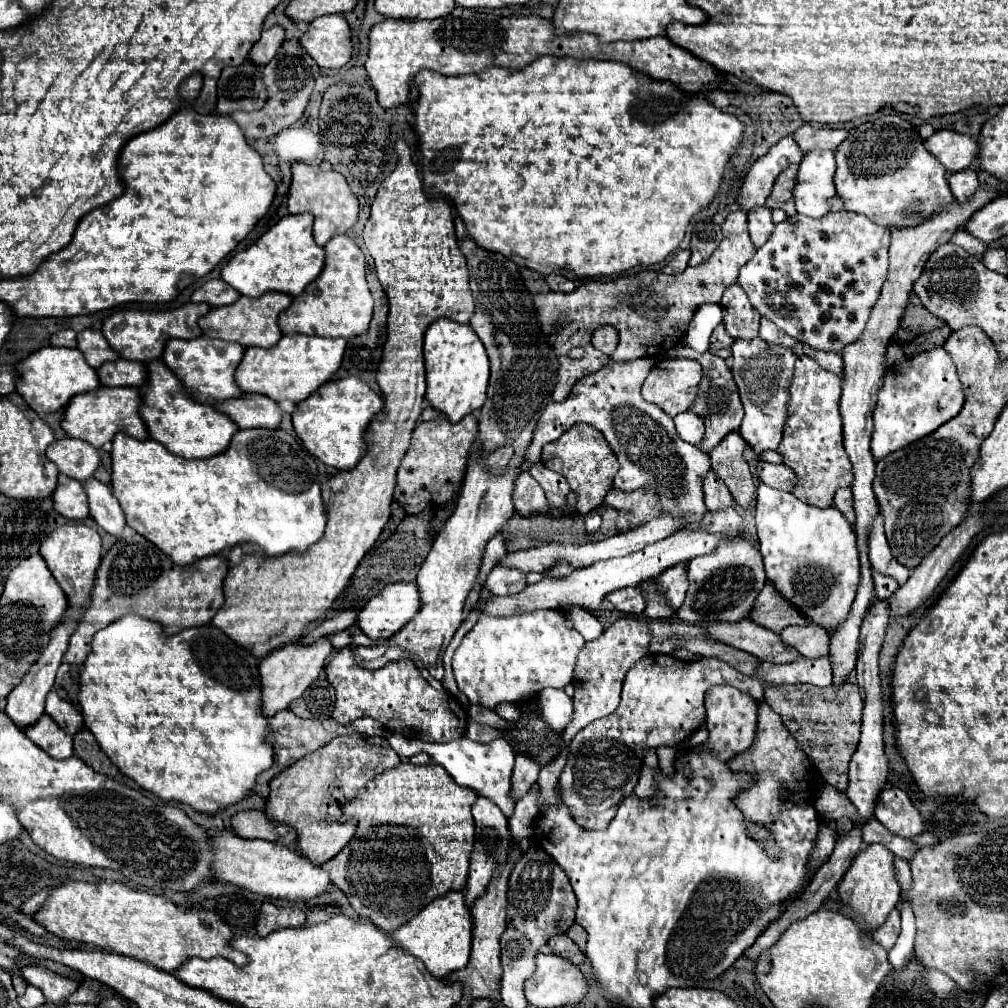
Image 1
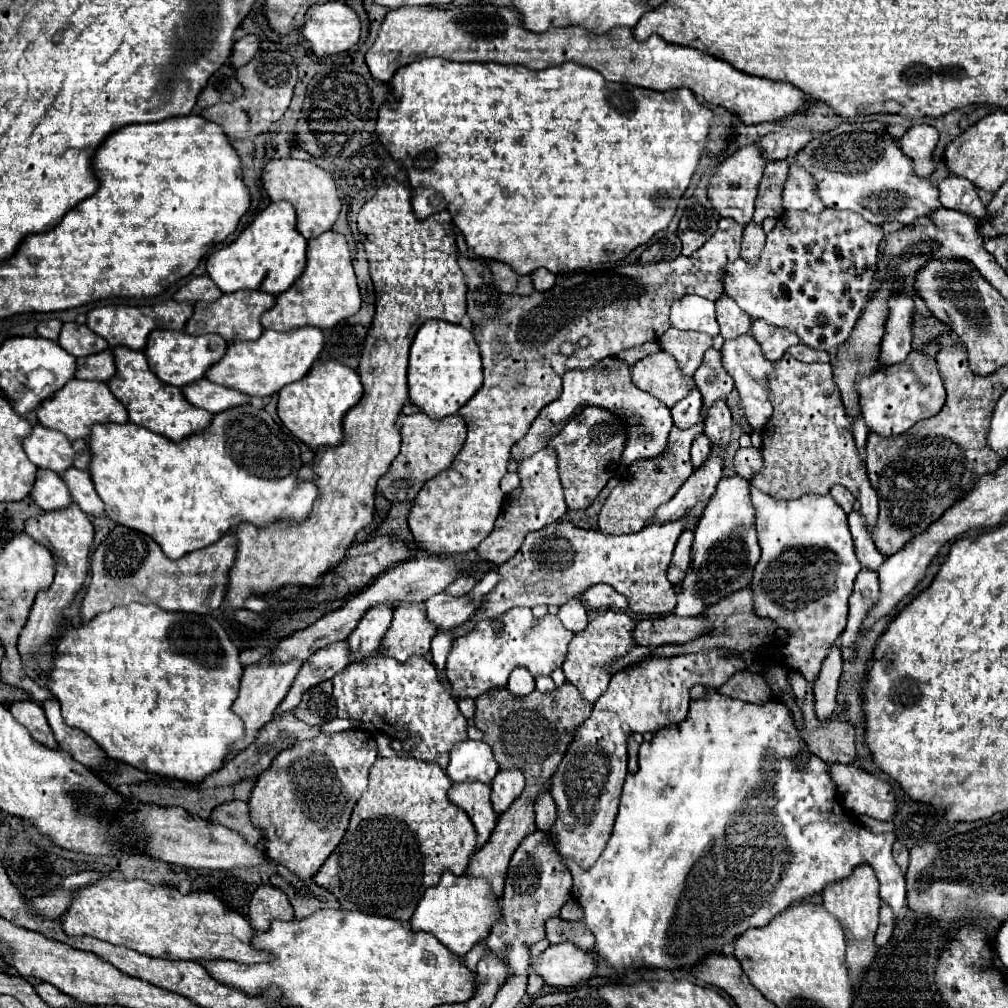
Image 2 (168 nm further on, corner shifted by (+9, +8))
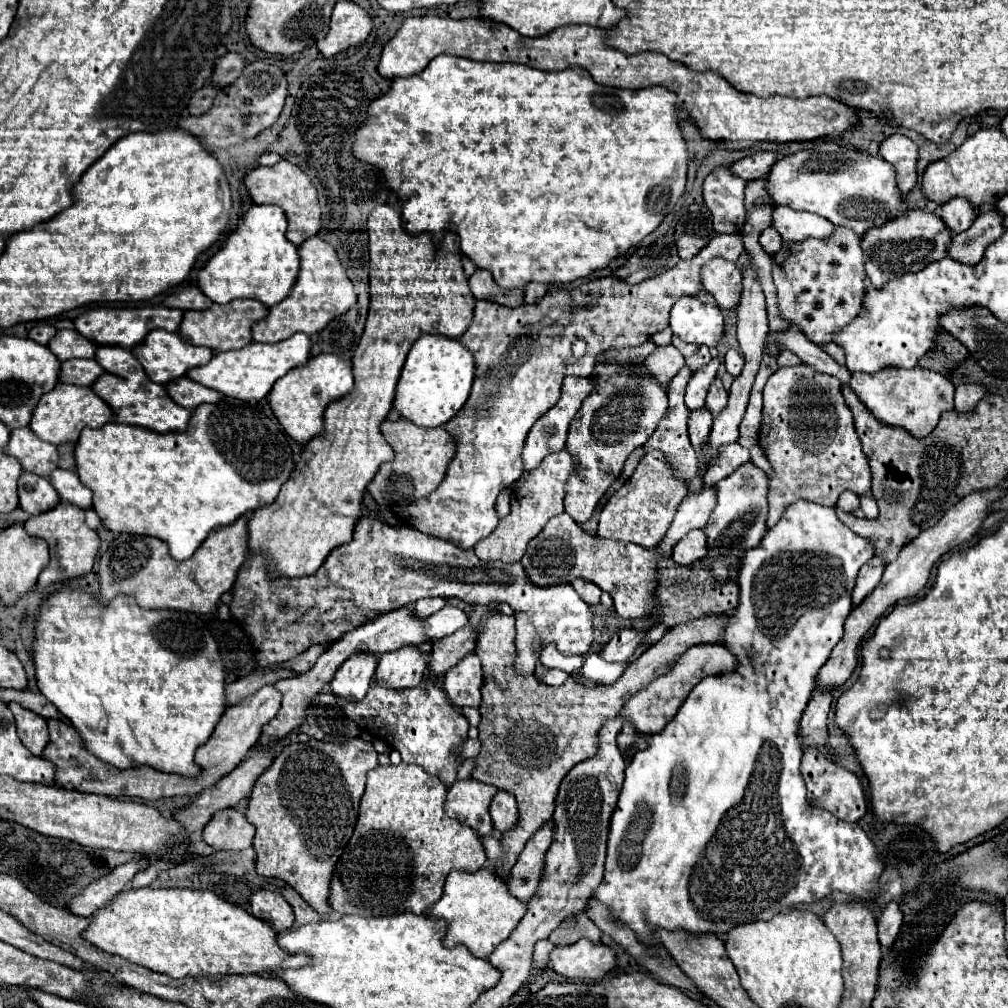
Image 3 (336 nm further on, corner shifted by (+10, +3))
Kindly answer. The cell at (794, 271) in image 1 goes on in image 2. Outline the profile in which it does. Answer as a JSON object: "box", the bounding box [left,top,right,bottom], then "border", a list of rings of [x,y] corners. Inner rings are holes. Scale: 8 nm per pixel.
{"box":[725,208,883,348],"border":[[[825,208],[821,214],[785,212],[767,234],[765,250],[753,266],[743,258],[737,258],[733,264],[725,266],[725,294],[729,294],[751,318],[763,318],[767,324],[795,332],[809,348],[837,348],[843,340],[847,340],[871,292],[883,236],[881,226],[869,224],[863,216],[857,216],[851,210]]]}

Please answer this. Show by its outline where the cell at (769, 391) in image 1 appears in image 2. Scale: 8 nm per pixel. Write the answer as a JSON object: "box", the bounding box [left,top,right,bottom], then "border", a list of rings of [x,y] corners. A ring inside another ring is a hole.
{"box":[721,334,775,430],"border":[[[751,334],[733,338],[733,340],[725,340],[721,354],[723,354],[723,368],[733,378],[735,388],[741,396],[739,408],[741,408],[743,418],[747,420],[747,424],[753,430],[763,430],[763,426],[767,424],[767,420],[773,414],[773,406],[771,406],[771,400],[769,400],[769,388],[767,388],[767,376],[773,372],[775,362],[771,362],[763,356],[759,342]]]}

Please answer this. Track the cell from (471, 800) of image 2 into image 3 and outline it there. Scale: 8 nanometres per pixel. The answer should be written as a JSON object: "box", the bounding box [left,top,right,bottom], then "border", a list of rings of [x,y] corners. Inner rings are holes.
{"box":[446,779,498,835],"border":[[[458,779],[448,789],[446,815],[462,821],[462,825],[472,827],[478,835],[488,835],[494,831],[488,807],[496,793],[498,789],[494,785],[474,779]]]}

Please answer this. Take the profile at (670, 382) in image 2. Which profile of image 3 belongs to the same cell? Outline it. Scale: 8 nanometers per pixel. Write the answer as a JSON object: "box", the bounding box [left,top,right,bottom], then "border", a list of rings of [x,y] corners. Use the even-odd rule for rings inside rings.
{"box":[646,345,684,385],"border":[[[674,345],[656,347],[654,353],[646,359],[646,367],[660,385],[668,385],[672,377],[684,367],[684,357]]]}

